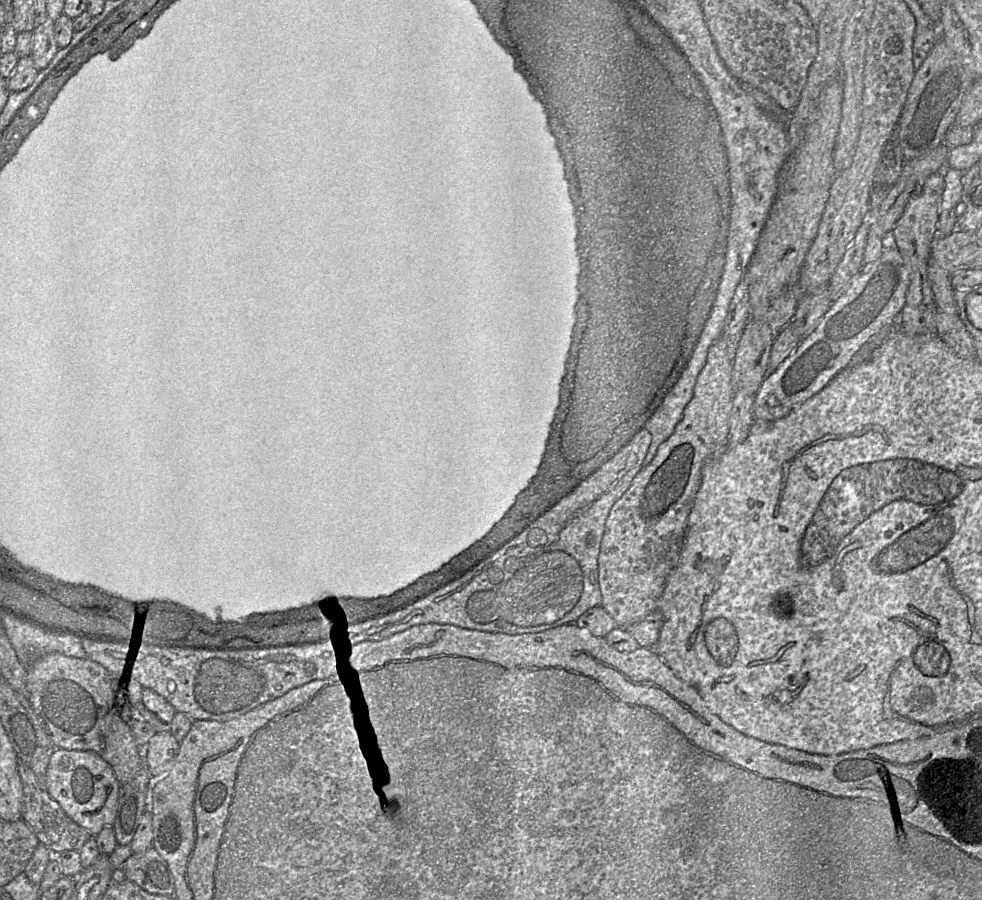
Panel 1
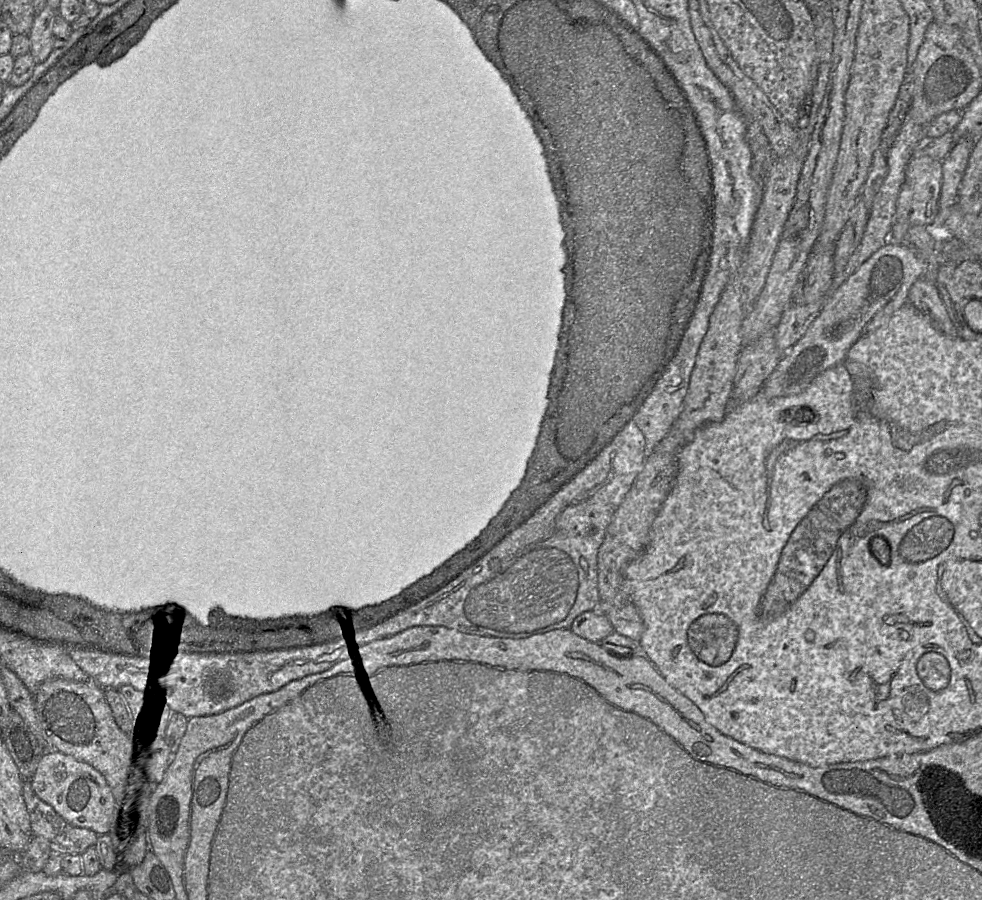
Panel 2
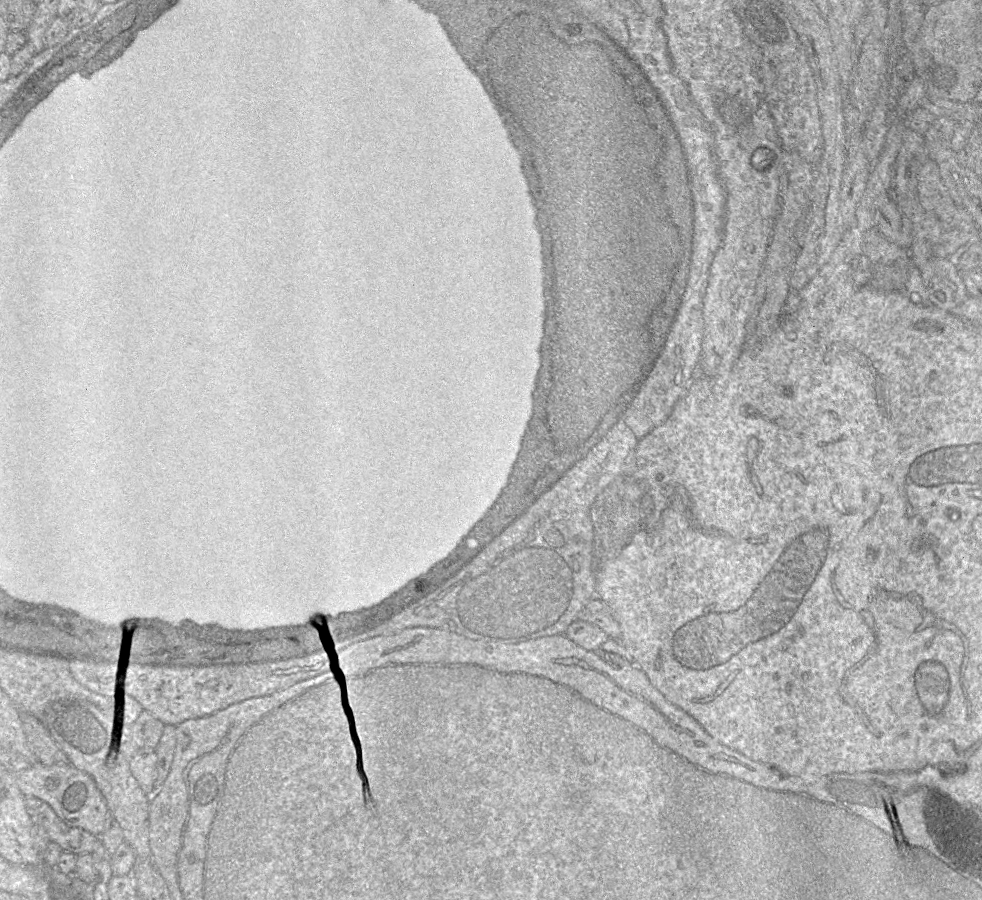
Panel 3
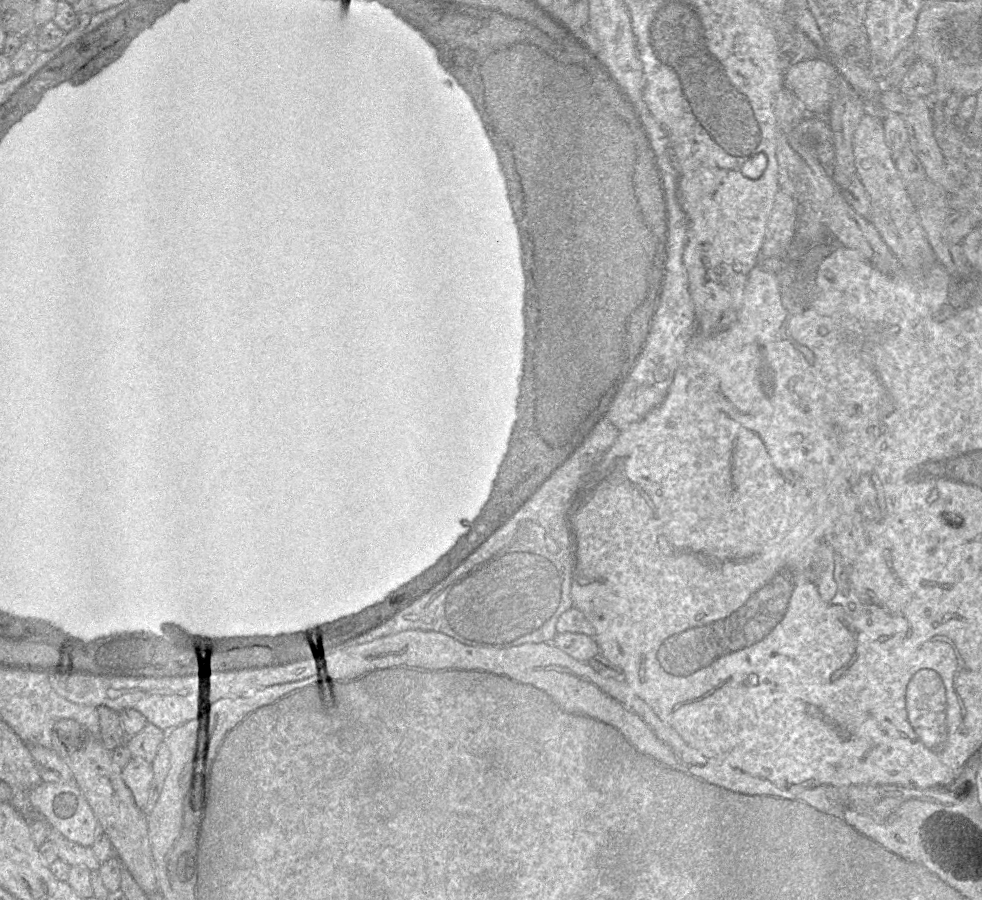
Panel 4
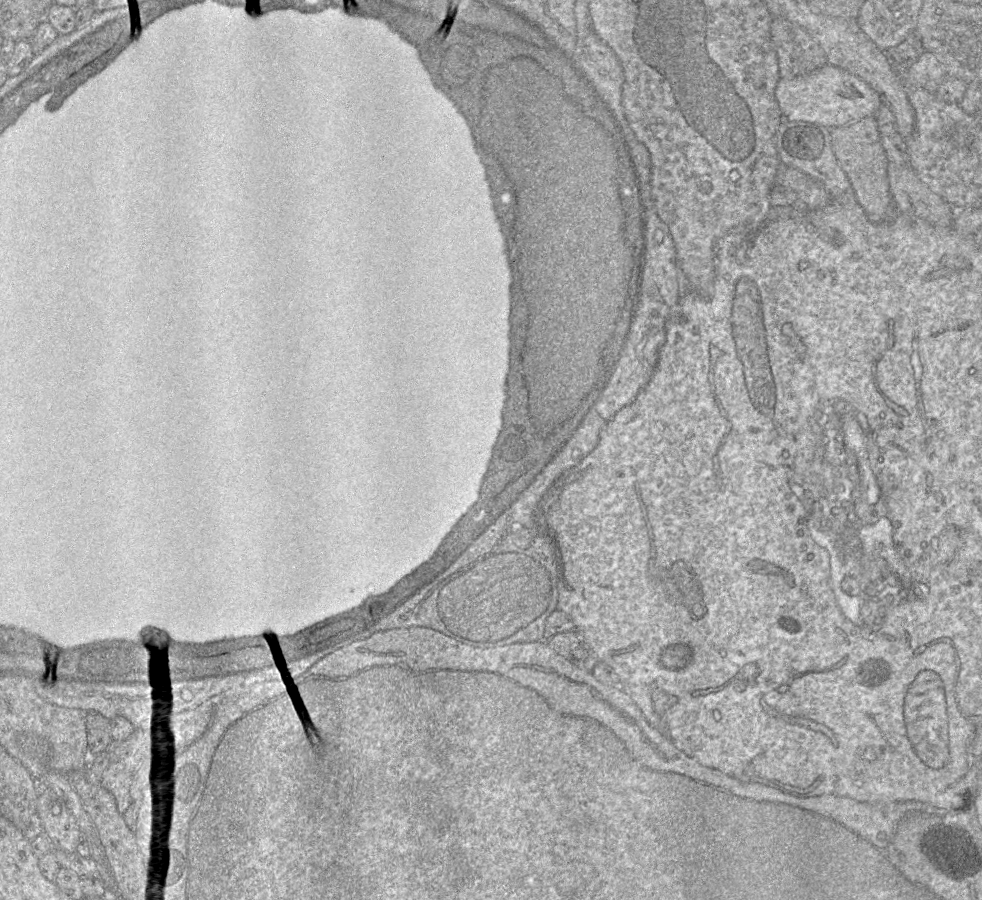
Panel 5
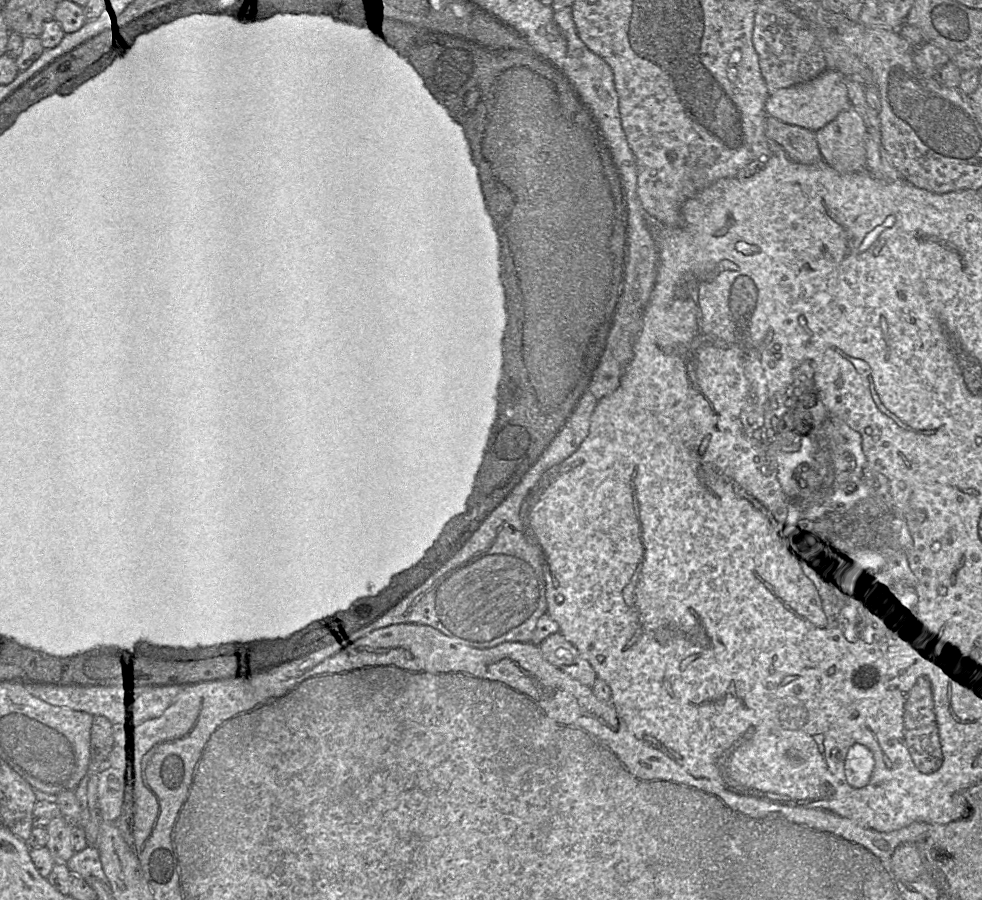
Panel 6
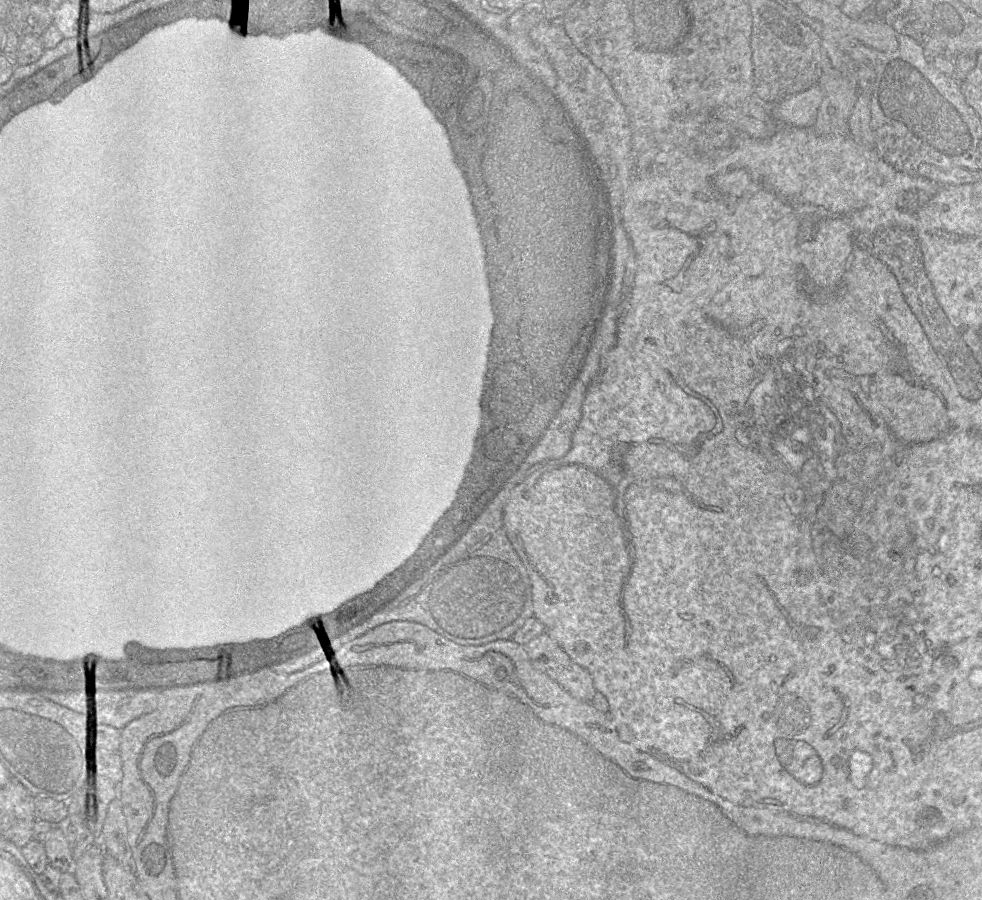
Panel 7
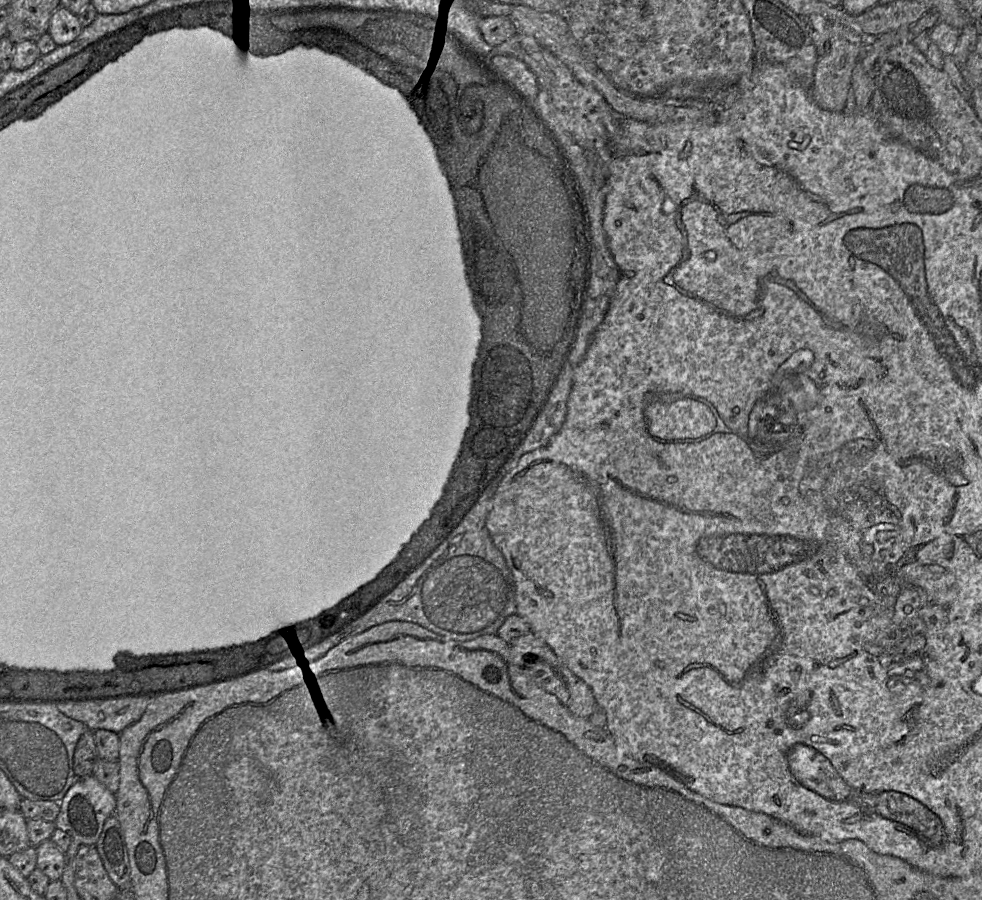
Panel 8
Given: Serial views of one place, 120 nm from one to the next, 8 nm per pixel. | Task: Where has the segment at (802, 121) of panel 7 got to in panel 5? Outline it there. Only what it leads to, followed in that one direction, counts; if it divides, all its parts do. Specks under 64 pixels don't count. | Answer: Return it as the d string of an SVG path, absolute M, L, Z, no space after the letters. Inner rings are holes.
M829 63L810 74L780 79L775 98L783 119L815 123L827 128L846 126L865 117L874 117L884 103L865 81Z

